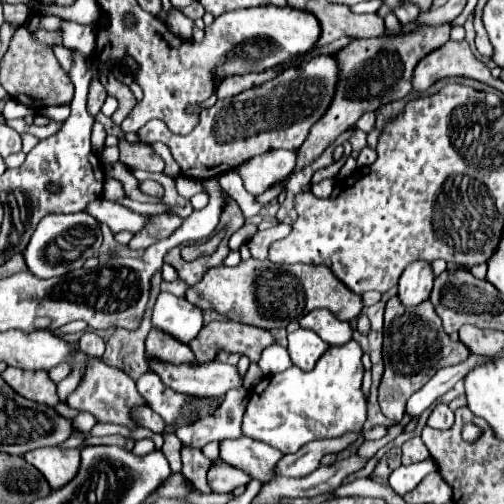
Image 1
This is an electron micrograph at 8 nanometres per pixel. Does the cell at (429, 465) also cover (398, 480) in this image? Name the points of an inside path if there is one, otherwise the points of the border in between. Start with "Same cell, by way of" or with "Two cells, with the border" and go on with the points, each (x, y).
Same cell, by way of (399, 475)

